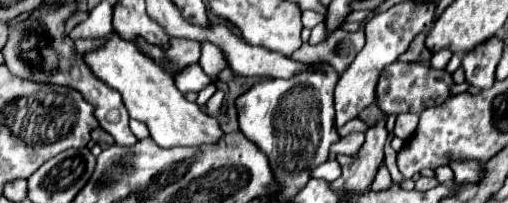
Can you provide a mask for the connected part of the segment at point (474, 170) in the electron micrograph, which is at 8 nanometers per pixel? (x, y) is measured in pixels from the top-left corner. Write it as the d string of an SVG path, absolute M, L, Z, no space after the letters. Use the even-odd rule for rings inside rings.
M451 161L449 167L453 169L455 183L457 185L469 185L469 183L479 183L483 179L483 163L479 161Z

